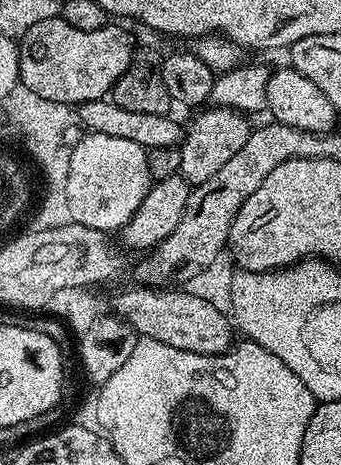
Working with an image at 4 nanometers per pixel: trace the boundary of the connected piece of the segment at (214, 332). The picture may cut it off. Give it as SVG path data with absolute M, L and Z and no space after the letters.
M130 285L127 291L115 297L112 311L119 319L130 324L130 328L141 338L164 341L164 345L172 345L172 349L184 349L188 353L201 355L222 355L230 350L231 316L223 308L222 312L212 300L182 290L186 289Z

